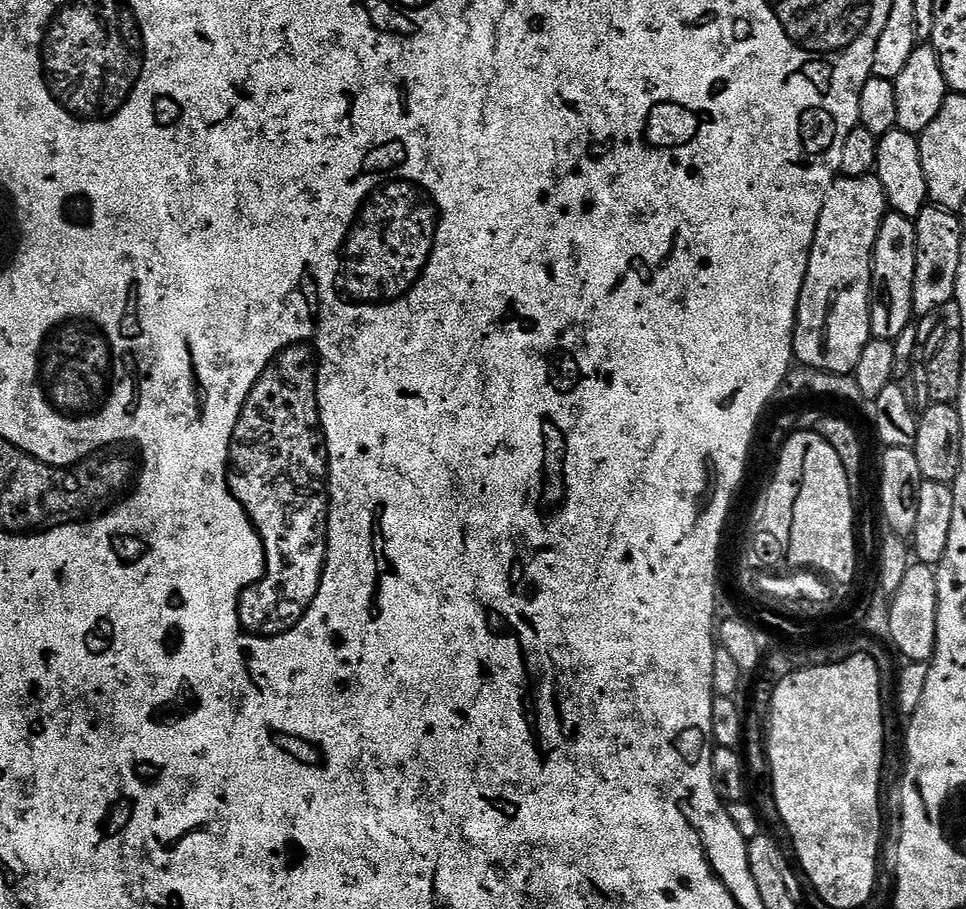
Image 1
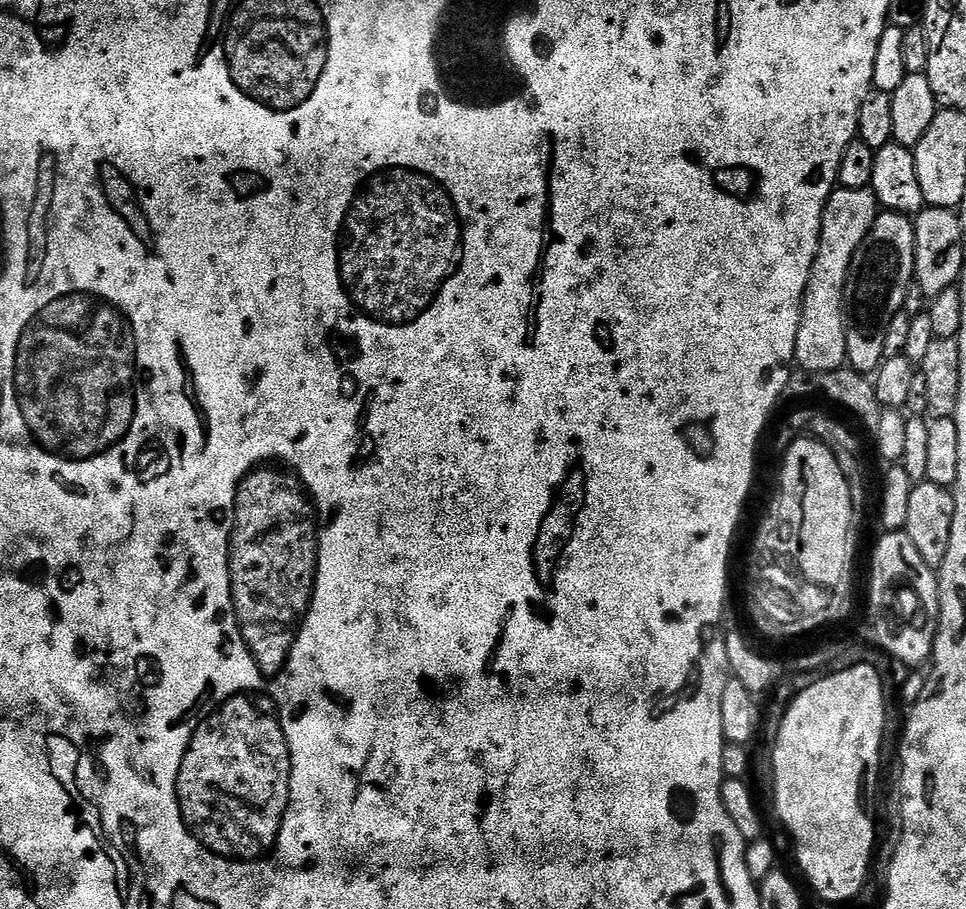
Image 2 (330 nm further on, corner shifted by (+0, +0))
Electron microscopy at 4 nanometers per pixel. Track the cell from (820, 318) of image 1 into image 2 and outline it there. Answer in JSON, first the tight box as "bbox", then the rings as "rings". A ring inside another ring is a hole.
{"bbox":[795,187,878,372],"rings":[[[837,187],[826,202],[820,245],[810,270],[796,339],[795,363],[806,372],[833,372],[847,365],[844,287],[850,262],[858,246],[862,246],[866,234],[870,234],[877,215],[878,205],[871,187],[858,190]]]}

